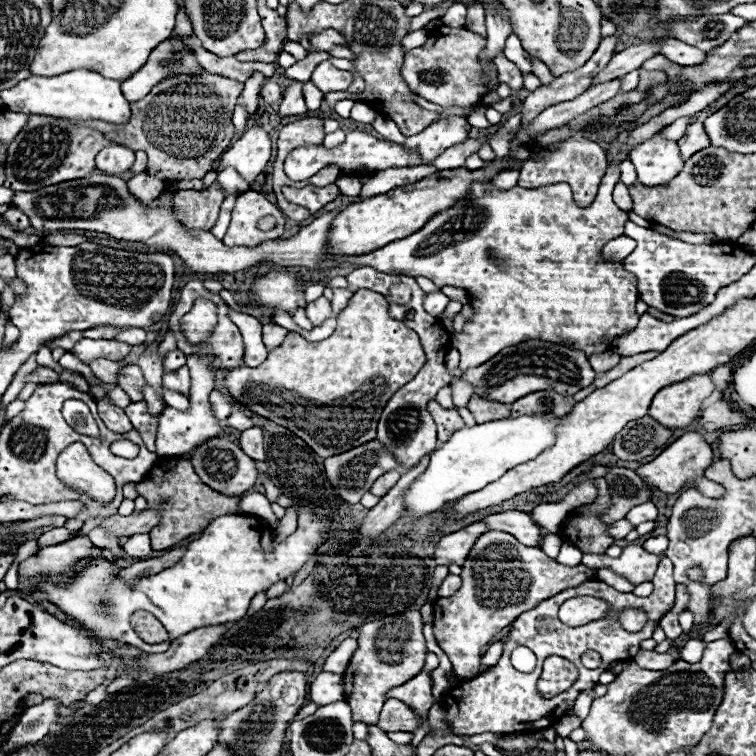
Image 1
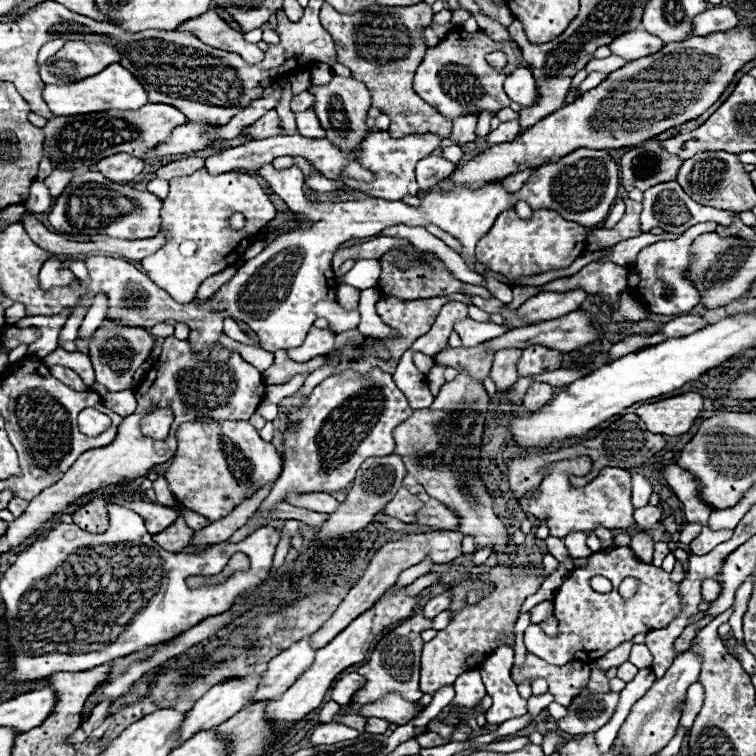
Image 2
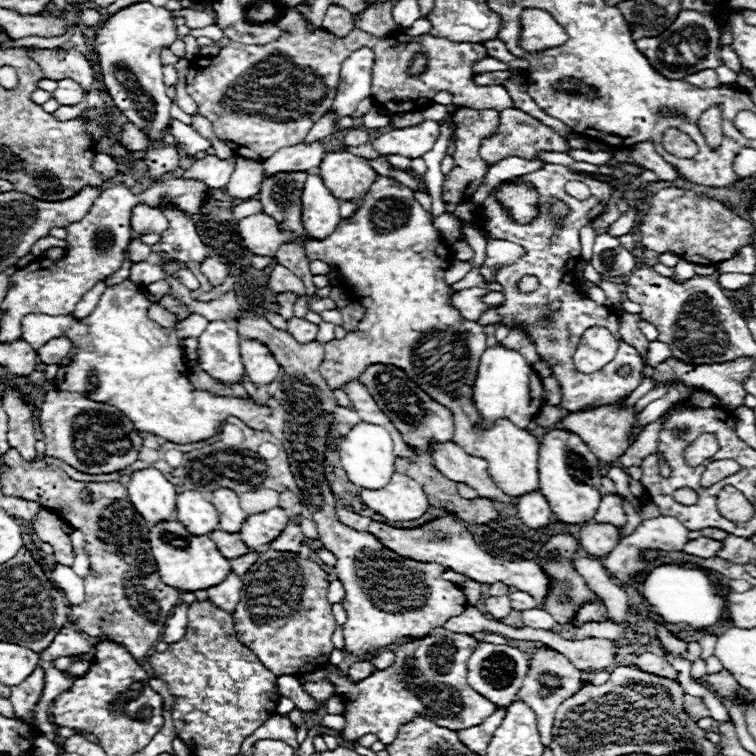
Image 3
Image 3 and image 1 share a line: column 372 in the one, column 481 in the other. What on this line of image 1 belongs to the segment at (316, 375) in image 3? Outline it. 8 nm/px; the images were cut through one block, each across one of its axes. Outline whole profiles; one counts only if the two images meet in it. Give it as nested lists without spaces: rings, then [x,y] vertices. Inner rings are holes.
[[[490,530],[476,540],[462,564],[460,576],[462,588],[452,596],[434,602],[432,630],[438,646],[448,654],[454,674],[462,680],[470,680],[480,672],[482,646],[486,646],[502,628],[510,626],[516,616],[540,602],[588,580],[596,580],[596,570],[584,568],[582,564],[574,568],[562,566],[554,558],[548,558],[540,548],[528,548],[508,532]]]

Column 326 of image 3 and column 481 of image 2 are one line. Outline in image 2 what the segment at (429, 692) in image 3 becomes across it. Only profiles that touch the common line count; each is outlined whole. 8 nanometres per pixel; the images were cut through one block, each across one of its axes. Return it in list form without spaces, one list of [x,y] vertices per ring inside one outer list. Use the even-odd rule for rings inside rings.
[[[510,646],[496,648],[484,664],[480,664],[482,682],[486,686],[488,696],[492,696],[494,704],[486,712],[488,724],[498,726],[514,716],[524,716],[528,712],[528,702],[516,690],[512,682],[511,668],[513,667],[514,649]]]

